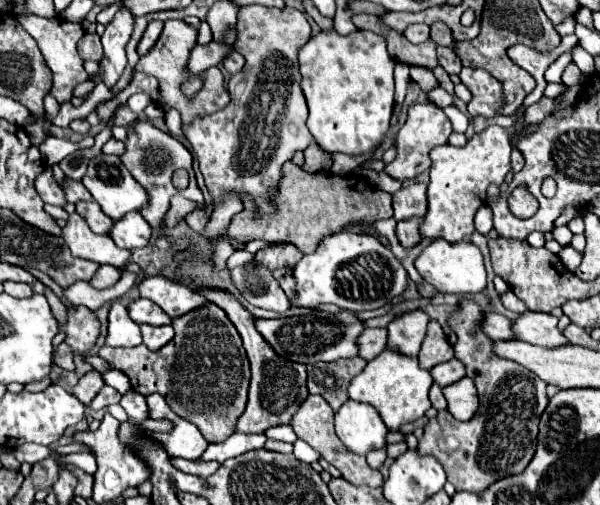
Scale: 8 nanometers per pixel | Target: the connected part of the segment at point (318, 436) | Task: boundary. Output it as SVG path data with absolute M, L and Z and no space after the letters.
M308 396L302 404L300 404L300 410L292 416L292 422L290 426L294 428L296 436L302 438L304 442L308 442L316 452L322 454L322 458L326 462L330 462L332 466L336 466L340 472L342 472L342 478L348 480L350 484L366 484L370 488L380 488L384 484L384 478L378 470L372 470L368 464L366 464L366 458L360 456L360 454L352 454L342 442L340 438L336 436L334 432L334 410L330 408L330 404L322 398L322 396Z

